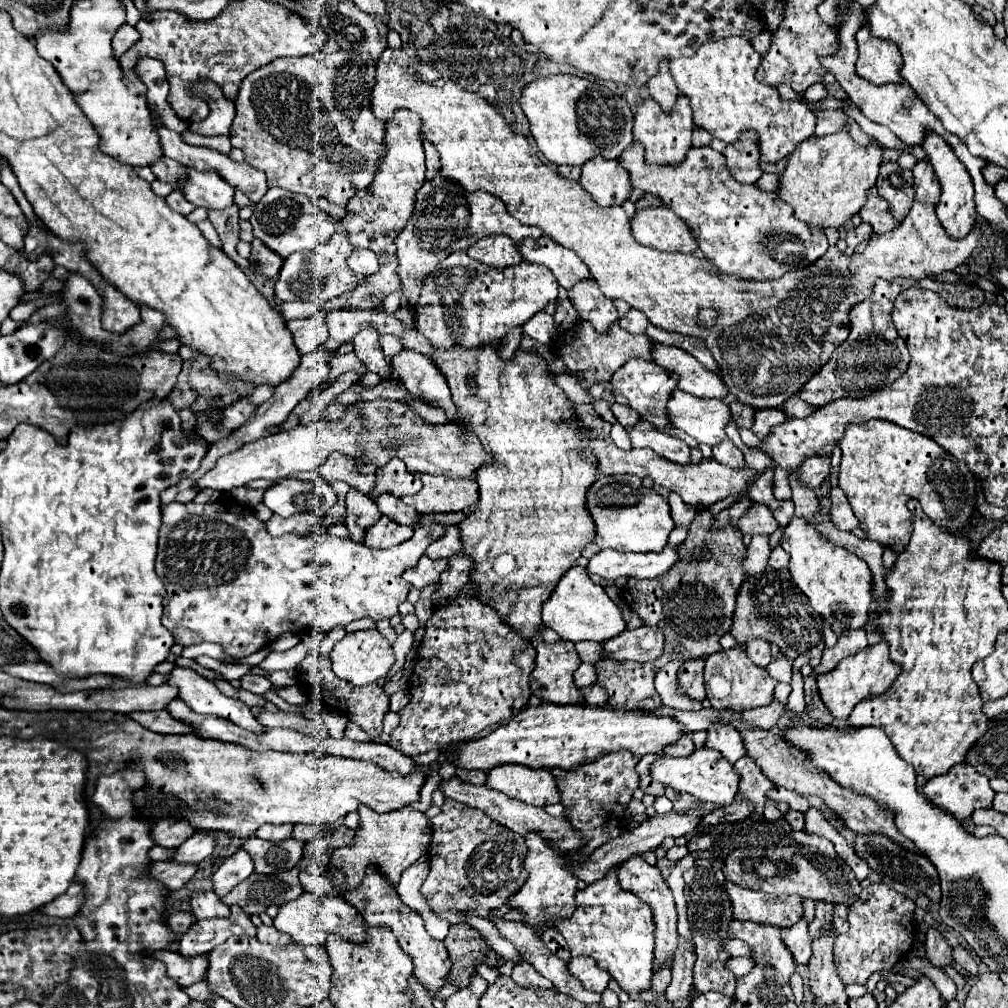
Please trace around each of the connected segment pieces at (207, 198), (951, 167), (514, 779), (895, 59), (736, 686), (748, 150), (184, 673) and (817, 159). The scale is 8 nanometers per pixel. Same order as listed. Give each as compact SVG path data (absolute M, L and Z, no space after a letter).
M194 168L188 170L188 182L182 182L184 196L194 206L222 210L234 204L234 188L226 184L216 172L198 172Z
M928 134L926 136L924 150L930 156L930 164L934 166L934 172L938 176L938 180L940 180L940 186L942 186L940 204L936 206L938 220L944 226L944 230L948 232L948 236L966 238L974 230L976 220L978 220L976 206L974 206L974 188L970 184L970 174L966 172L964 164L960 164L956 154L950 150L950 146L942 138L938 138L938 134Z
M518 764L496 766L488 772L486 786L538 808L560 802L556 780L546 768L532 770Z
M868 24L856 32L856 42L860 50L856 72L862 78L870 80L872 84L902 82L902 76L900 76L902 56L894 42L872 36Z
M742 648L734 650L720 650L706 658L706 670L704 670L704 686L706 686L706 698L710 700L714 710L752 710L760 706L768 706L774 698L774 686L776 680L768 676L764 668L756 668L750 664L750 658Z
M746 132L742 134L742 140L728 144L722 152L726 158L728 172L732 172L734 180L742 184L754 184L762 176L762 170L758 166L760 154L756 140L758 136L754 136L754 132Z
M174 668L168 676L168 684L180 690L180 700L194 712L230 720L250 732L266 732L266 728L252 716L250 708L244 702L224 696L216 684L212 684L208 678L202 678L190 668Z
M848 130L836 132L826 138L812 138L798 144L790 154L786 170L778 182L778 196L792 206L794 216L814 228L840 228L866 204L866 190L878 178L884 148L874 144L868 148L858 146Z

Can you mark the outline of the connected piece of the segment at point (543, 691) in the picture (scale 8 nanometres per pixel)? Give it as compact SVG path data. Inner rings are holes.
M540 642L536 646L536 668L530 676L530 688L532 694L538 696L544 702L554 702L554 704L584 704L584 696L580 688L574 684L574 670L582 664L578 658L578 652L572 642L556 642L556 644L546 644Z

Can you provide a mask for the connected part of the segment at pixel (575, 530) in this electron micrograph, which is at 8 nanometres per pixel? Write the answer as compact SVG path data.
M382 312L382 316L328 316L328 328L330 336L342 342L350 342L364 328L374 328L378 334L392 334L400 338L406 350L430 356L446 376L452 400L458 408L458 424L474 432L486 454L494 458L492 464L478 468L474 478L480 486L480 500L474 512L458 524L462 550L474 562L470 580L478 586L478 600L494 606L498 616L520 632L524 640L532 640L542 626L542 604L550 598L560 576L582 556L584 546L594 540L594 520L590 520L590 512L586 512L586 488L596 480L594 460L582 452L574 404L556 384L548 362L538 352L524 352L520 348L512 360L502 360L498 356L498 344L490 344L490 348L434 348L414 326L402 324L386 312Z

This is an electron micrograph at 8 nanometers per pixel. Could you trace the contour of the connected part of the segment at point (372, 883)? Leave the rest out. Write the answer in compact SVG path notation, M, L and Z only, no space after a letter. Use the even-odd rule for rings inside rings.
M370 868L362 880L362 884L358 888L354 888L352 892L346 892L344 896L346 902L350 902L354 908L358 908L360 916L364 918L364 922L368 926L386 926L394 932L396 940L400 942L402 950L408 952L414 958L414 976L416 980L436 998L438 990L444 986L446 976L452 968L452 962L446 954L446 946L440 940L430 938L430 934L424 928L424 920L418 916L418 912L410 910L398 896L396 888L382 876L378 874L374 868Z

